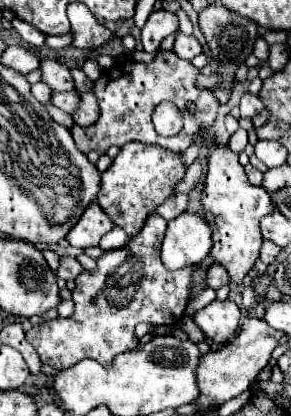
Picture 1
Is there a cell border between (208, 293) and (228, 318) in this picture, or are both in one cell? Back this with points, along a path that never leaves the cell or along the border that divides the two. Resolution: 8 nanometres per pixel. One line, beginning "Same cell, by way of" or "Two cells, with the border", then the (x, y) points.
Two cells, with the border (193, 318), (198, 311), (201, 311), (206, 305), (210, 305), (212, 301), (217, 299)

